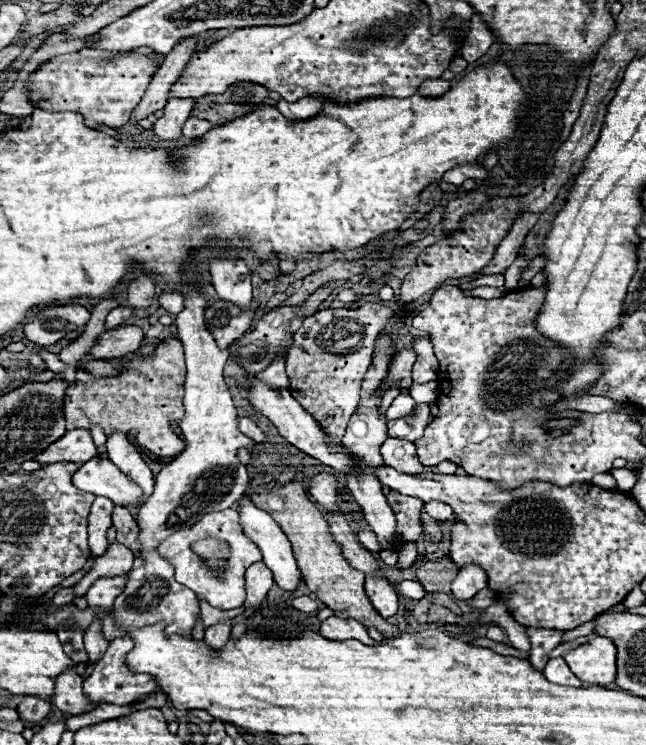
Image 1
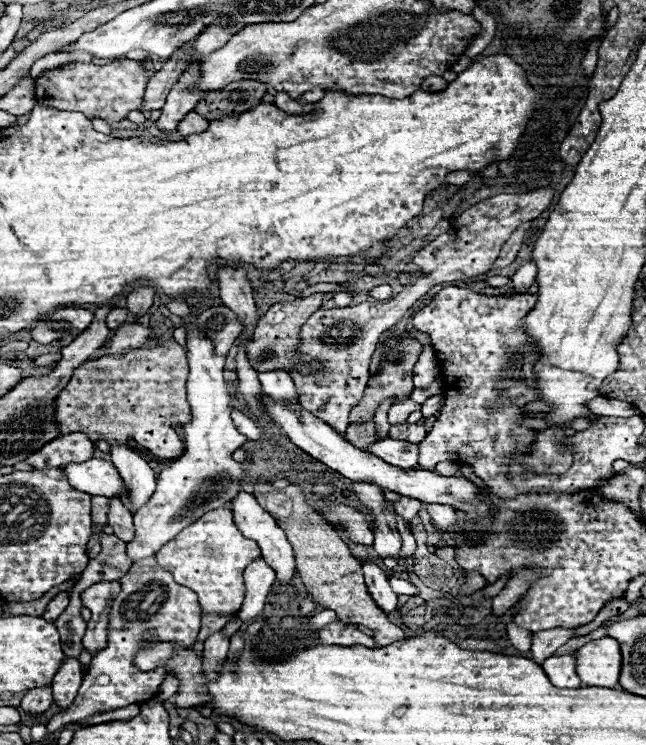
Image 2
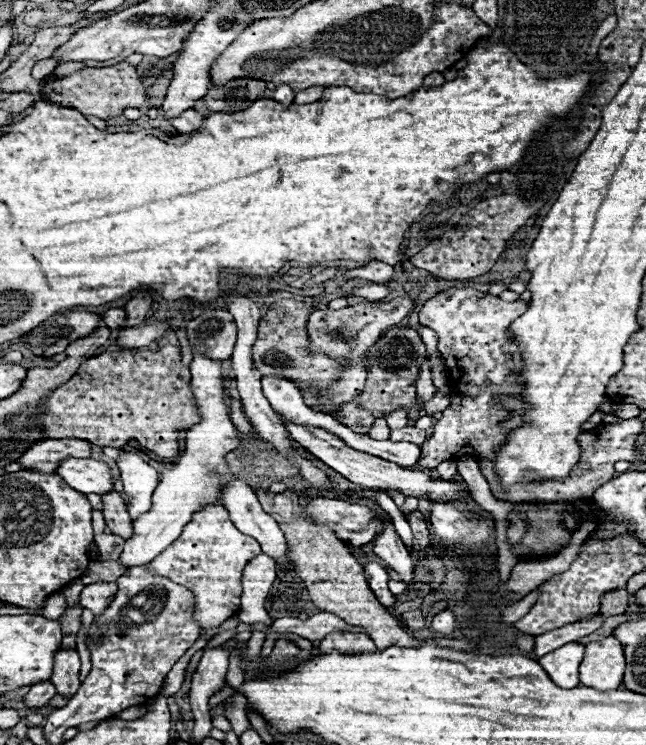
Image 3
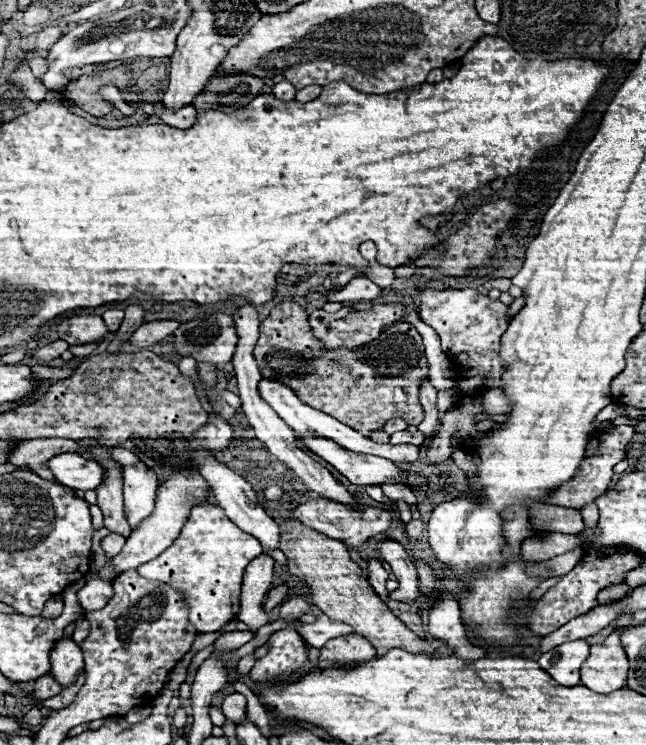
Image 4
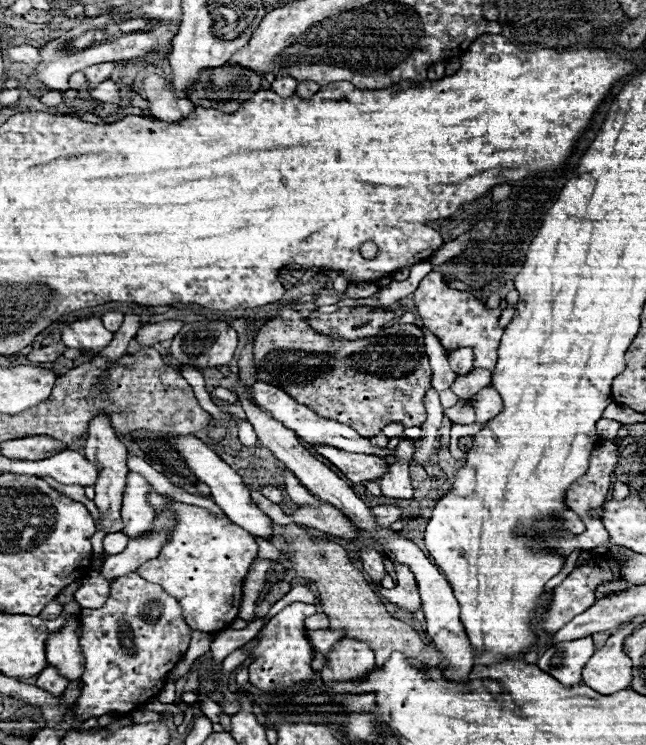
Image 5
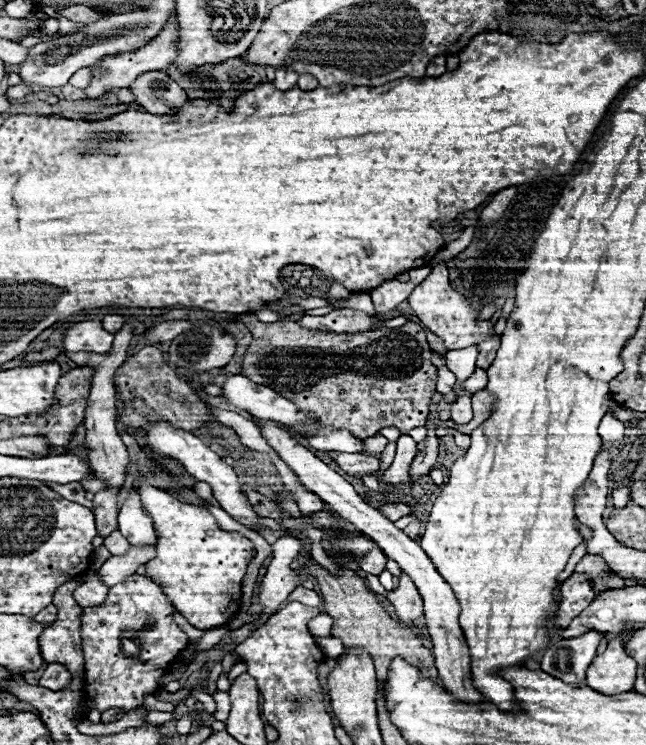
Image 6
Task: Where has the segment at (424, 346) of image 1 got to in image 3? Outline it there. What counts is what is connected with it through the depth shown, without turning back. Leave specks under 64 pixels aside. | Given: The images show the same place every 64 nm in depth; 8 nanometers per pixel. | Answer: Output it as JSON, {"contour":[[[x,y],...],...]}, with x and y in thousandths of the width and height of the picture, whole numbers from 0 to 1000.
{"contour":[[[656,483],[653,491],[650,491],[650,505],[644,510],[644,523],[647,523],[647,534],[653,537],[653,542],[669,537],[669,532],[675,529],[675,521],[672,521],[669,505],[666,505],[666,486],[663,483]]]}

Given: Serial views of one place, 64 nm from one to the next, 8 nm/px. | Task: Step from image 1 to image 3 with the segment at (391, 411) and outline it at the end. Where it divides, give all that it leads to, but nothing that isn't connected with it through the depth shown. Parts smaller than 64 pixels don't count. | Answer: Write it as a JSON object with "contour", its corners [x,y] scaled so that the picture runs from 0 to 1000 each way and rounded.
{"contour":[[[610,550],[607,556],[601,556],[598,566],[601,566],[601,574],[604,574],[604,577],[616,577],[619,572],[632,572],[628,553],[625,553],[625,550]]]}

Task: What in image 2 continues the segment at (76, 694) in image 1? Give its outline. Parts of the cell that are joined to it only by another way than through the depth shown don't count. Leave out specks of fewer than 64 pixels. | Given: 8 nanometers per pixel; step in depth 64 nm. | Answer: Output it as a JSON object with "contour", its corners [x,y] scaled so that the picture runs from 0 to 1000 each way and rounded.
{"contour":[[[99,881],[84,913],[80,913],[80,929],[84,929],[84,942],[93,950],[105,950],[111,948],[121,923],[127,915],[127,899],[124,899],[124,889],[118,883]]]}

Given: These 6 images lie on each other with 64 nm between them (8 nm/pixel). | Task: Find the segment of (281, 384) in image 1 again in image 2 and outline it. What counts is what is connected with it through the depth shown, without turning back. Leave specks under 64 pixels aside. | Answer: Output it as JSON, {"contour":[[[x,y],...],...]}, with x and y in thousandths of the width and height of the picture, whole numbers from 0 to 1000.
{"contour":[[[440,497],[409,499],[409,502],[402,502],[402,513],[406,513],[406,523],[424,540],[433,540],[440,545],[464,542],[461,540],[461,529],[458,529],[458,518],[455,518],[455,513],[452,513],[446,499],[440,499]]]}

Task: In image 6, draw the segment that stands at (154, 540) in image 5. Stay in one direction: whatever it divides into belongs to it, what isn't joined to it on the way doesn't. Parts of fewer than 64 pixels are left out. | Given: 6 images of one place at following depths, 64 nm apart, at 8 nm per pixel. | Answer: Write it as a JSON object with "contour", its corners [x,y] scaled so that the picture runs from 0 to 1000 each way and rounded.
{"contour":[[[201,736],[198,744],[192,746],[170,746],[161,760],[152,765],[152,779],[161,781],[167,789],[180,787],[183,781],[192,781],[192,776],[204,773],[214,760],[226,757],[241,746],[238,736]]]}

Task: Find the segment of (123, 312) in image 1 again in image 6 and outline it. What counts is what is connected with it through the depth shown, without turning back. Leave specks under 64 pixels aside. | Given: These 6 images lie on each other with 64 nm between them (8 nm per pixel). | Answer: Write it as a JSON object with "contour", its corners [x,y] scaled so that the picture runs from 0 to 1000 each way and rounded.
{"contour":[[[173,421],[173,424],[161,424],[158,435],[161,435],[161,443],[167,443],[170,448],[183,448],[186,440],[192,438],[192,427],[189,427],[189,424],[180,424],[180,421]]]}

